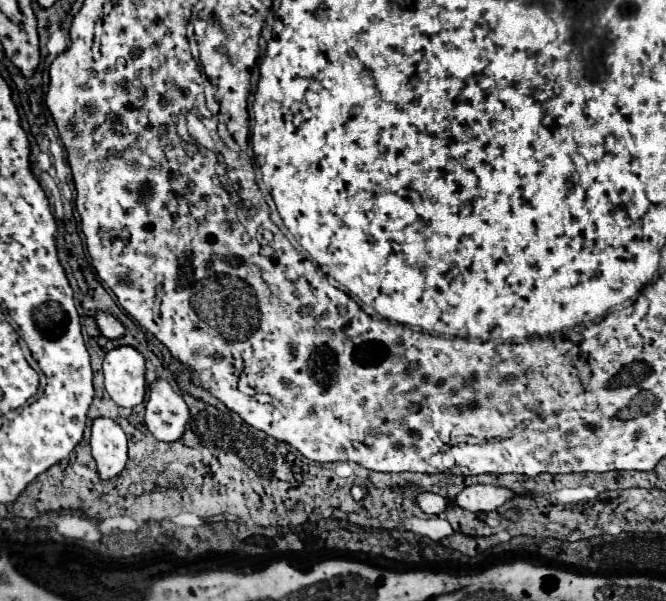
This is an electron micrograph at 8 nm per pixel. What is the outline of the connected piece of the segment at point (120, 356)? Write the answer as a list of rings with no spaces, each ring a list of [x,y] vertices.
[[[117,347],[103,361],[105,389],[121,407],[135,407],[145,397],[145,359],[131,347]]]

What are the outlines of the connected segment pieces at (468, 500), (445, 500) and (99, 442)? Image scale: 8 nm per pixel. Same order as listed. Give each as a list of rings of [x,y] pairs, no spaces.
[[[473,485],[473,487],[465,487],[453,499],[453,505],[467,509],[467,511],[493,511],[493,509],[501,507],[511,497],[513,497],[513,493],[505,487]]]
[[[421,491],[421,493],[417,493],[417,497],[415,497],[415,505],[417,505],[423,513],[427,513],[427,515],[439,515],[439,513],[443,513],[443,511],[451,505],[451,501],[449,501],[449,497],[443,497],[443,495],[439,495],[439,493]]]
[[[99,417],[93,421],[91,455],[103,481],[109,481],[123,471],[127,463],[127,437],[113,419]]]

